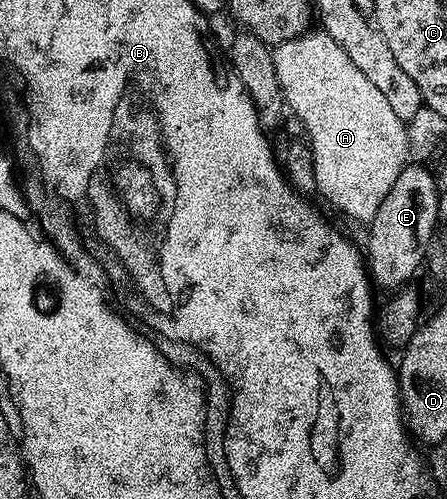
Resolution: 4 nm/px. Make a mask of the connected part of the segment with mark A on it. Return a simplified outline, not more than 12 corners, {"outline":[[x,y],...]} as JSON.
{"outline":[[323,31],[272,53],[316,191],[373,220],[399,114]]}

